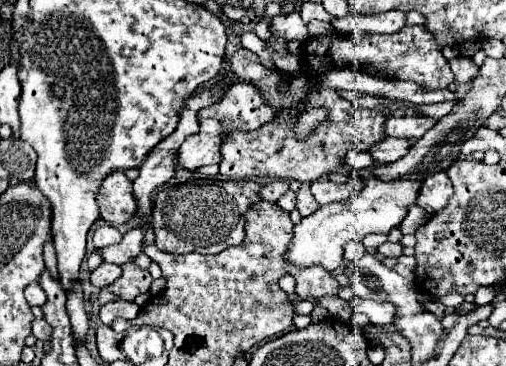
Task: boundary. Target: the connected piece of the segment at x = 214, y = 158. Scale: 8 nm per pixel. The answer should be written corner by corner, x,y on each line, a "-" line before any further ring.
236,81
224,95
224,99
220,103
216,103
214,107
208,107
204,111
200,111
200,133
188,137
182,147
178,149
178,165
184,169
198,169
202,165
214,165
220,163
220,145
224,135
232,133
234,129
238,131
254,131
260,129
264,123
268,123
274,117
274,107
270,107
266,103
266,99
262,99
260,91
256,85
246,83
246,81

